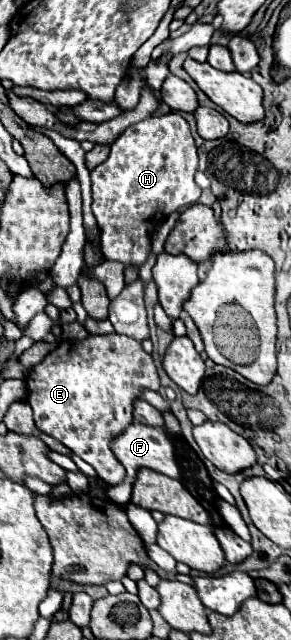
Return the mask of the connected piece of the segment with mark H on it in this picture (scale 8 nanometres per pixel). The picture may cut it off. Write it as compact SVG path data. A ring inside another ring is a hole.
M177 114L165 116L149 116L135 126L129 126L111 146L111 152L103 164L99 164L91 172L93 182L93 214L101 228L101 250L107 260L123 262L125 266L135 264L141 266L151 252L151 232L155 230L157 218L153 216L167 216L183 206L191 206L199 200L201 188L195 184L197 172L197 146L193 134L189 130L187 120Z

